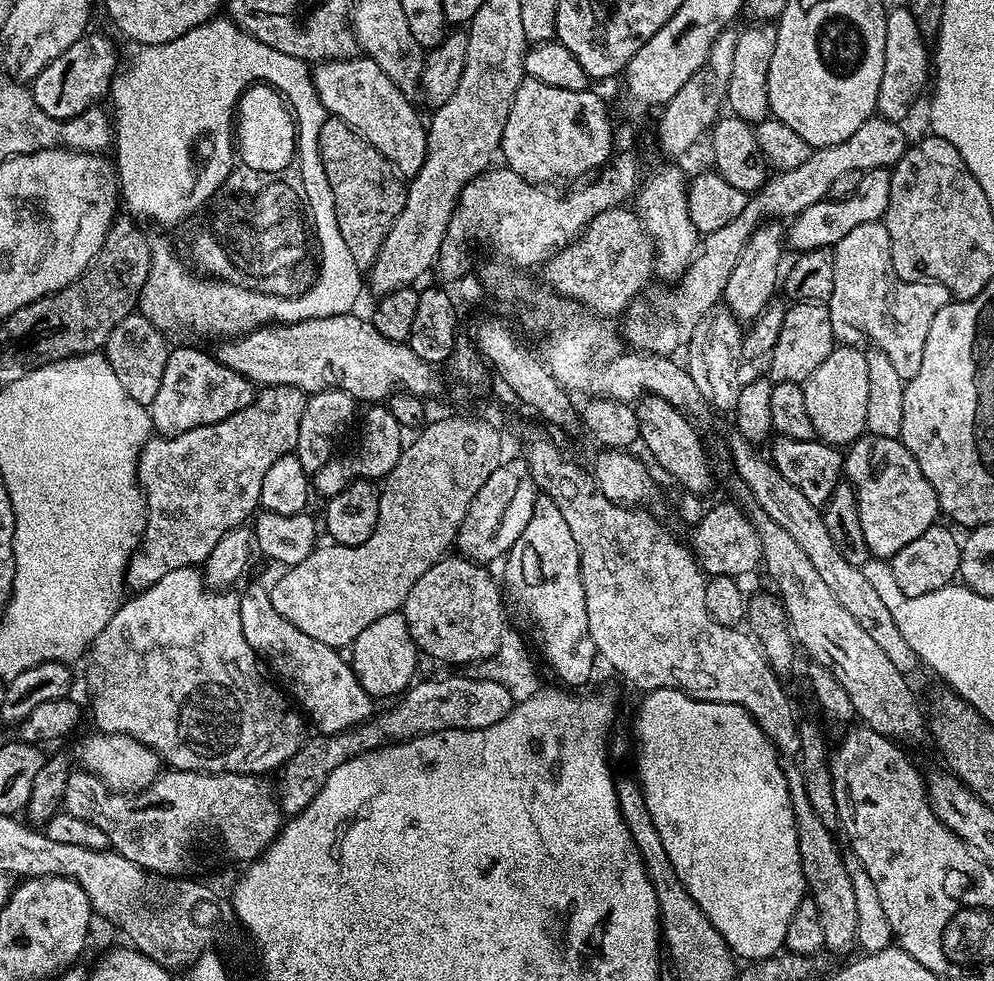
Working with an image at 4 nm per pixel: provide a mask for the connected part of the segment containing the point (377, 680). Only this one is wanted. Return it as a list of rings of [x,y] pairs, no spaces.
[[[401,611],[383,615],[370,626],[366,626],[350,646],[351,652],[350,663],[359,684],[373,698],[379,699],[384,696],[394,698],[401,695],[417,675],[415,672],[420,656]]]

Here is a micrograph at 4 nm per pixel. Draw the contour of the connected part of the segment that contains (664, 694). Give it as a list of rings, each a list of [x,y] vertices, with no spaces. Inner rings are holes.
[[[655,688],[643,697],[640,709],[636,712],[636,772],[635,779],[640,781],[640,789],[646,798],[646,810],[650,810],[650,818],[654,818],[654,826],[658,830],[658,838],[662,838],[662,846],[666,846],[666,854],[670,854],[670,862],[674,870],[686,886],[690,898],[710,918],[714,930],[722,934],[733,957],[744,962],[759,962],[777,955],[784,948],[786,926],[790,926],[790,918],[794,910],[798,910],[798,902],[806,899],[806,885],[802,874],[802,862],[798,854],[798,834],[796,819],[790,802],[790,790],[784,777],[781,757],[772,745],[772,739],[759,728],[751,714],[737,704],[722,702],[706,702],[696,700],[685,692],[673,688]]]

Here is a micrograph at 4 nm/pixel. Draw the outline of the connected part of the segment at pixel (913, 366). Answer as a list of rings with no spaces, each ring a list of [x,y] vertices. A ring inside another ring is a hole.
[[[862,222],[850,230],[833,251],[834,294],[827,300],[832,328],[838,334],[843,328],[861,332],[875,347],[884,351],[891,365],[907,382],[922,367],[922,350],[926,347],[926,334],[934,314],[950,302],[946,286],[933,280],[903,280],[894,270],[890,254],[890,234],[883,222]]]

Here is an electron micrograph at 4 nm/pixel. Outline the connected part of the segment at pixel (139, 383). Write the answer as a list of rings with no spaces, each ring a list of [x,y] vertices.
[[[139,314],[122,318],[122,322],[110,330],[110,338],[105,342],[102,352],[108,357],[118,382],[122,382],[126,394],[130,394],[134,402],[151,406],[158,394],[158,386],[162,386],[162,374],[166,374],[166,358],[170,351],[170,344],[164,340],[167,340],[165,333],[159,332]]]

